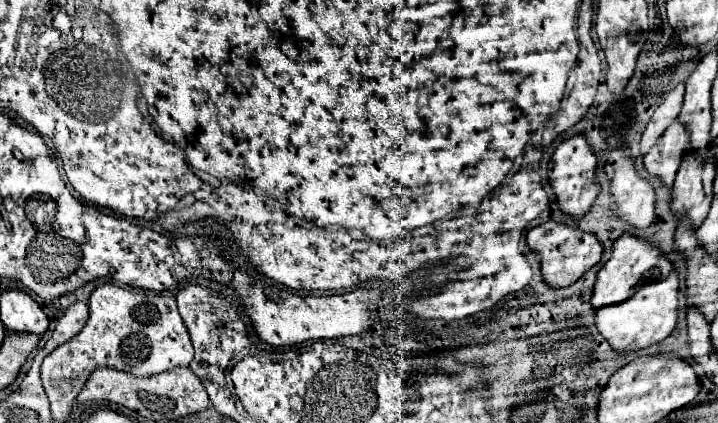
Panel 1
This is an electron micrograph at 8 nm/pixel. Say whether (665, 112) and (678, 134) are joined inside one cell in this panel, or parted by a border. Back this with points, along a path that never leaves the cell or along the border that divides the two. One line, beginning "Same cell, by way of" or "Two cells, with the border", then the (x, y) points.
Two cells, with the border (643, 154), (646, 154), (653, 147), (653, 142), (656, 142), (657, 138), (661, 137), (661, 134), (664, 133), (664, 131), (678, 118)

